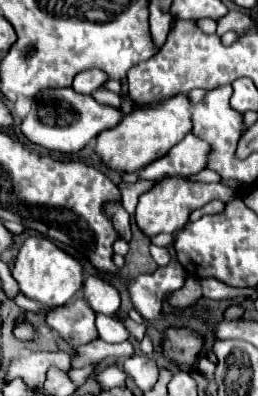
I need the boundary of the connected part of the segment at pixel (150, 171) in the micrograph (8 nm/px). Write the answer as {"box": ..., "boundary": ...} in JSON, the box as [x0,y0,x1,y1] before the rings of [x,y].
{"box":[137,134,209,180],"boundary":[[[193,134],[185,136],[171,152],[151,164],[141,168],[137,174],[143,180],[161,180],[171,176],[189,176],[205,168],[205,156],[209,156],[209,144],[199,142]]]}

